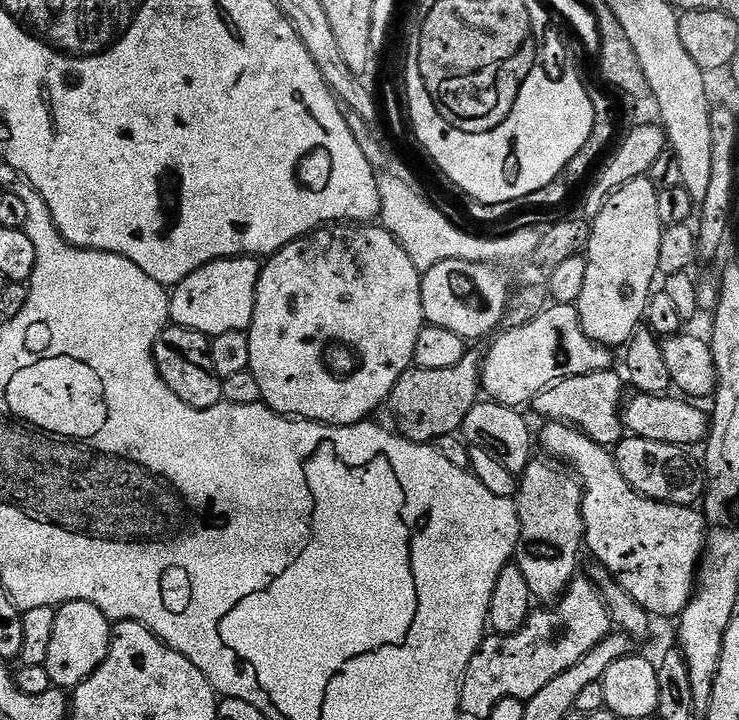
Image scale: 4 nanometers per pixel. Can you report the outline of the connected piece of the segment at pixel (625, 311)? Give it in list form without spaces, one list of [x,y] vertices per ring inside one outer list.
[[[639,176],[637,180],[626,182],[626,186],[619,188],[606,202],[606,206],[602,206],[602,210],[591,221],[591,226],[592,233],[590,234],[588,247],[586,249],[586,259],[588,262],[586,283],[582,286],[582,294],[577,298],[575,306],[580,315],[582,330],[586,330],[586,334],[589,338],[594,342],[604,345],[605,348],[616,350],[621,346],[627,345],[632,335],[636,333],[636,329],[641,327],[642,321],[645,319],[648,311],[648,301],[652,299],[652,293],[654,291],[654,285],[652,285],[652,283],[658,280],[658,245],[662,242],[662,234],[666,226],[658,218],[658,192],[656,187],[648,181],[647,176]]]

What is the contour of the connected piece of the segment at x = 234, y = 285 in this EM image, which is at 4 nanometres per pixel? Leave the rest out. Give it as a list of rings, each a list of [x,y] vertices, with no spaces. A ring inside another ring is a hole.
[[[251,256],[215,260],[190,274],[171,289],[168,315],[177,328],[198,330],[209,338],[218,334],[247,332],[254,318],[254,302],[262,264]]]

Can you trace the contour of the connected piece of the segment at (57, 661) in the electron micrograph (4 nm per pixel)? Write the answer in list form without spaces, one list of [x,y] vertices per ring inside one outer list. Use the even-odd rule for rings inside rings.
[[[71,600],[69,604],[59,605],[54,618],[54,639],[50,641],[50,654],[46,654],[44,663],[52,687],[75,690],[83,680],[94,675],[108,656],[112,629],[108,616],[89,600]]]

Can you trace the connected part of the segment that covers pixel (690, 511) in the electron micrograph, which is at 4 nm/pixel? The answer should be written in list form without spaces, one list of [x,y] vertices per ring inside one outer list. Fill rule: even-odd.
[[[548,422],[543,425],[544,433],[539,433],[538,444],[545,448],[547,455],[553,461],[567,466],[578,477],[584,489],[582,502],[582,518],[584,519],[584,543],[587,551],[596,555],[595,563],[601,568],[607,568],[613,577],[641,604],[649,616],[679,617],[684,607],[692,601],[692,593],[698,583],[698,569],[704,555],[706,543],[706,521],[703,511],[695,507],[683,508],[677,504],[664,504],[660,500],[648,500],[638,494],[622,478],[616,465],[615,455],[609,449],[594,442],[579,428],[570,424]]]

